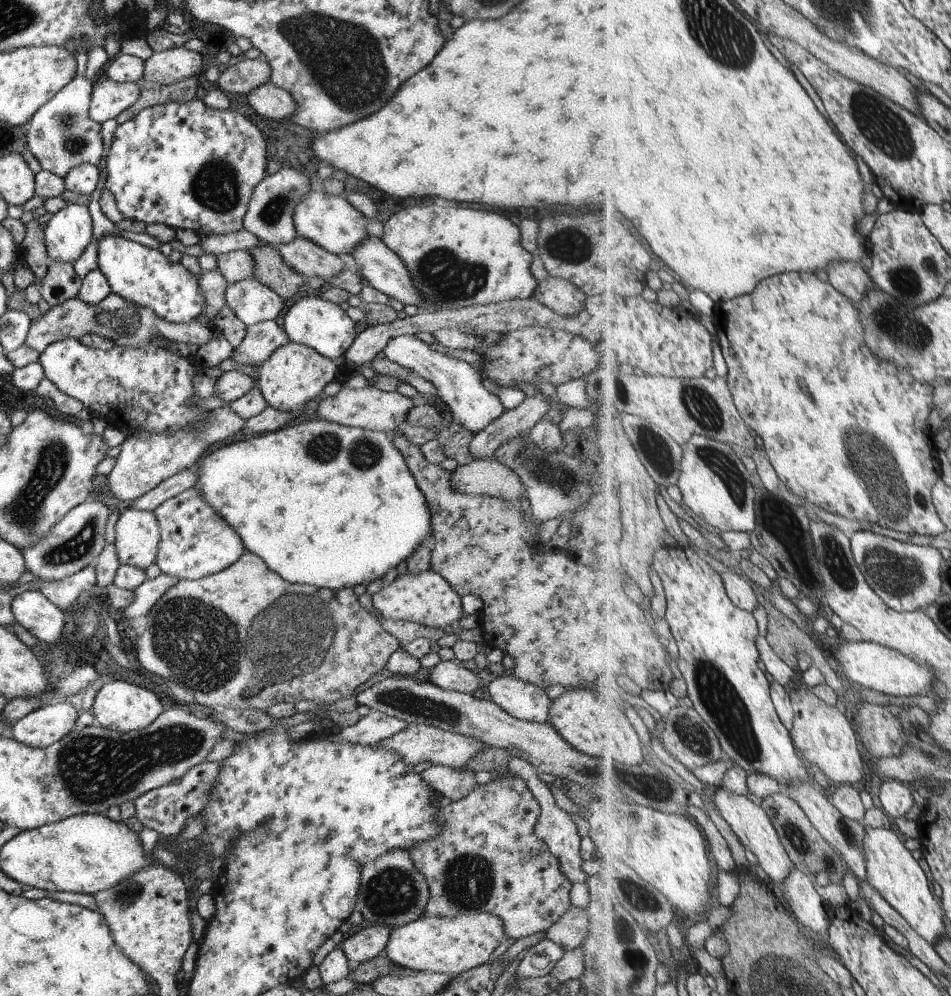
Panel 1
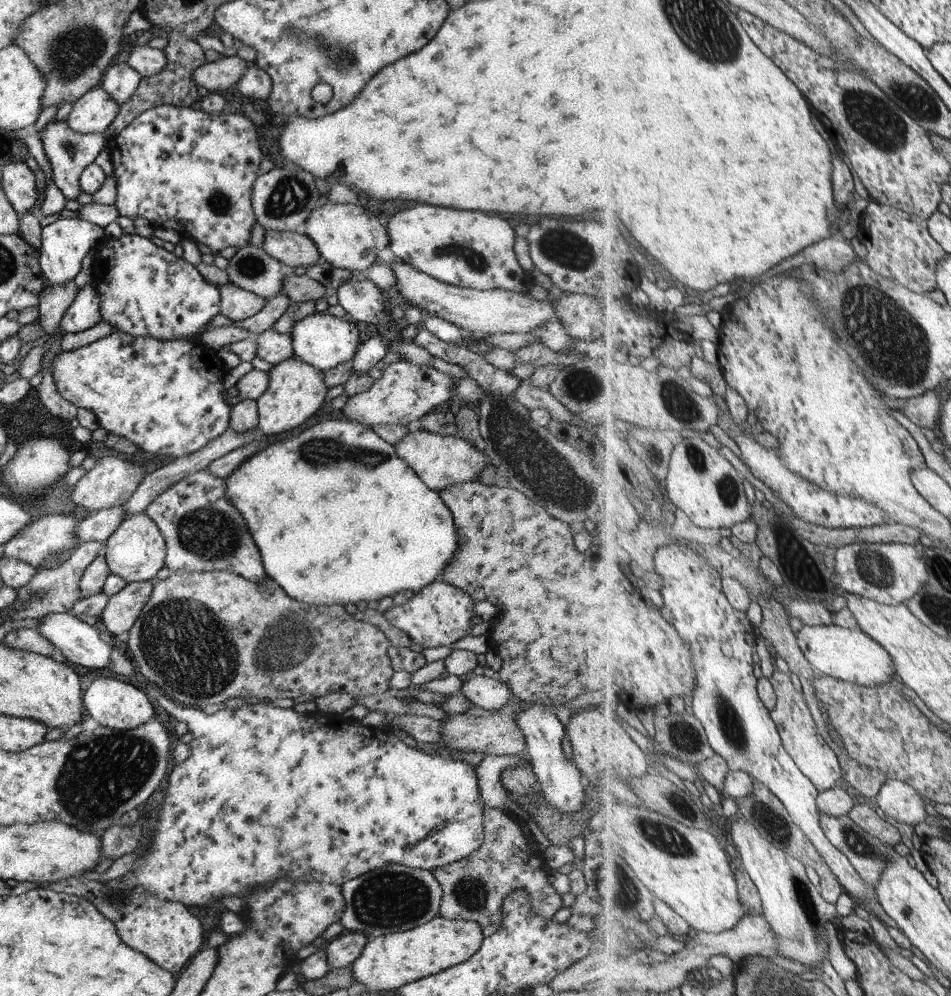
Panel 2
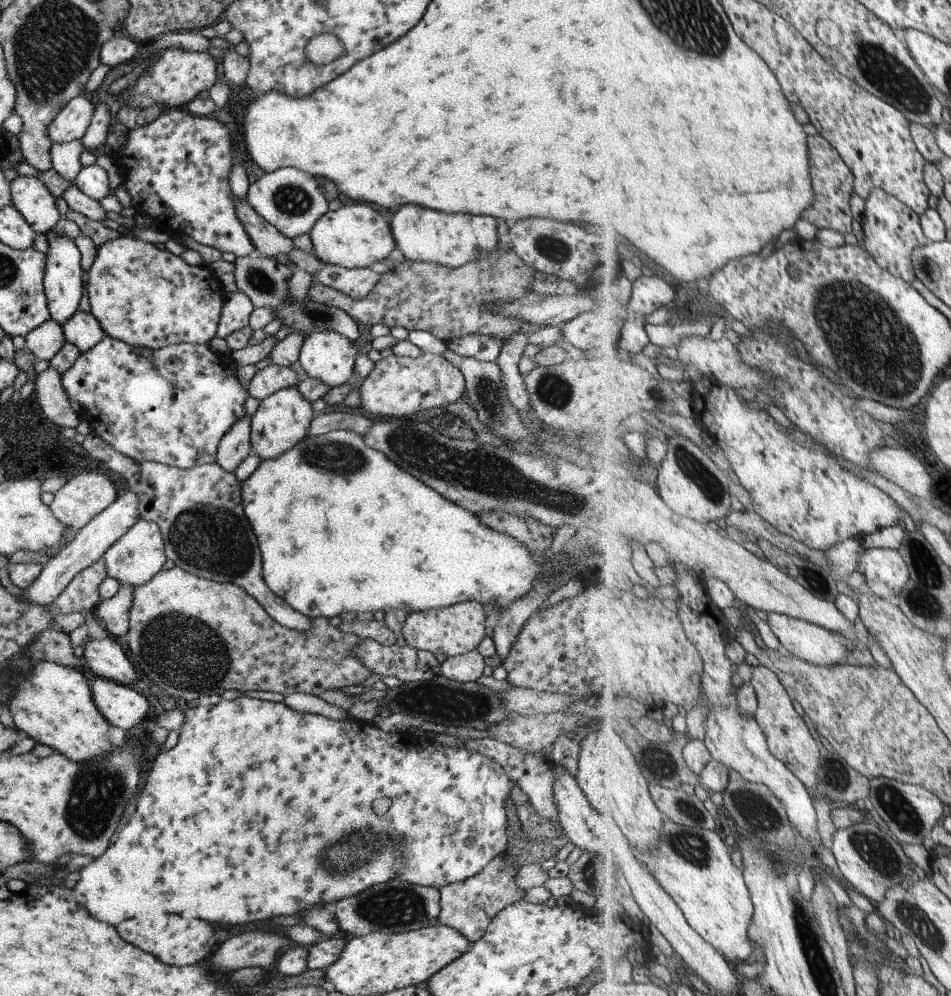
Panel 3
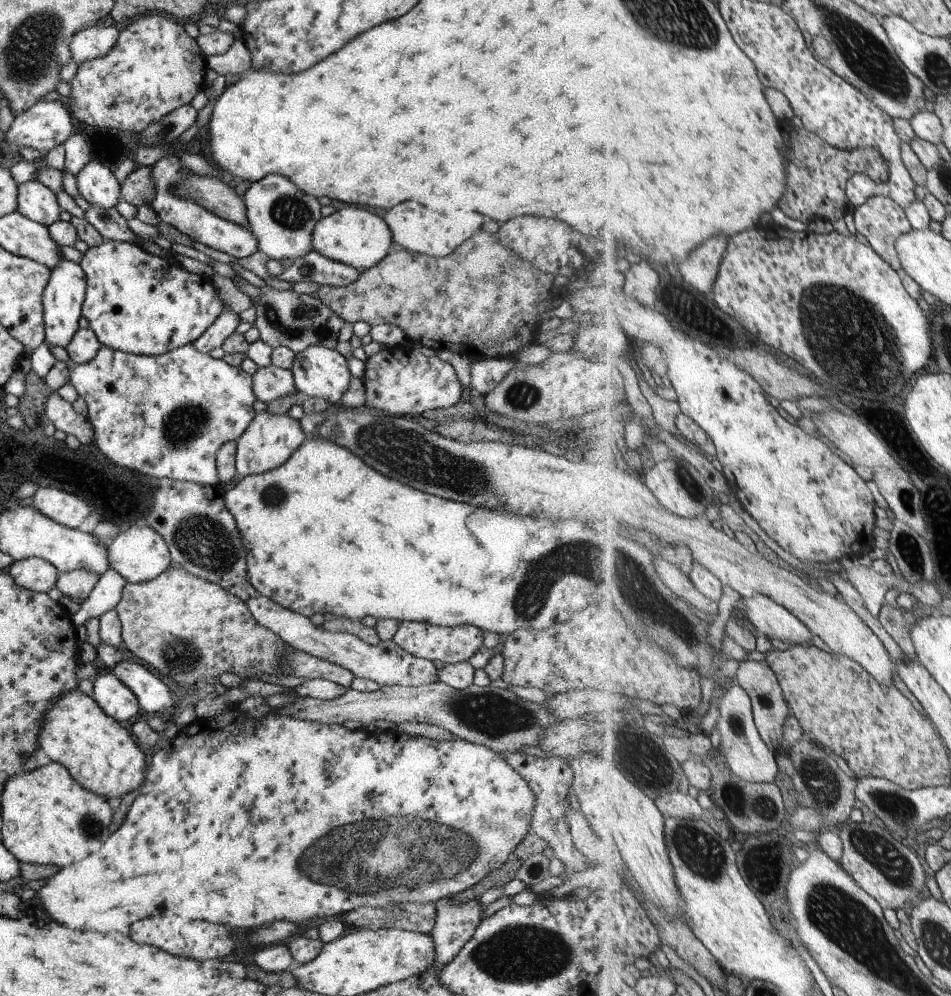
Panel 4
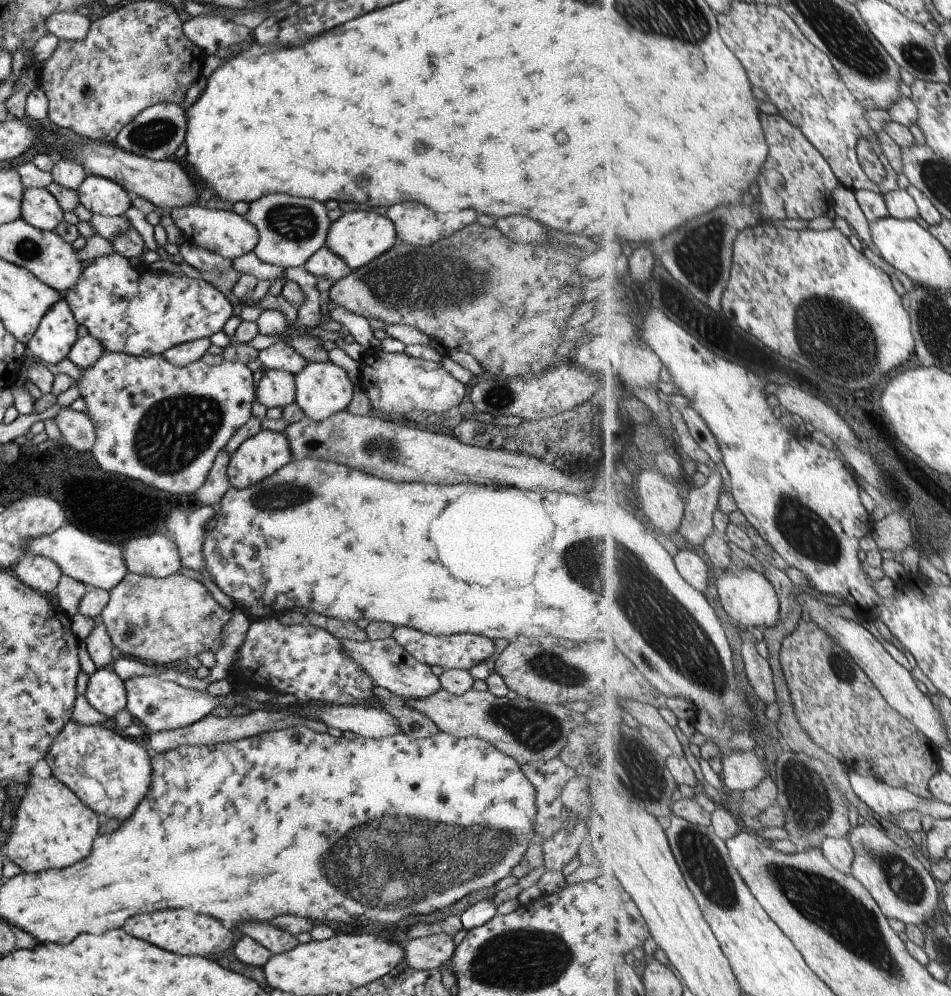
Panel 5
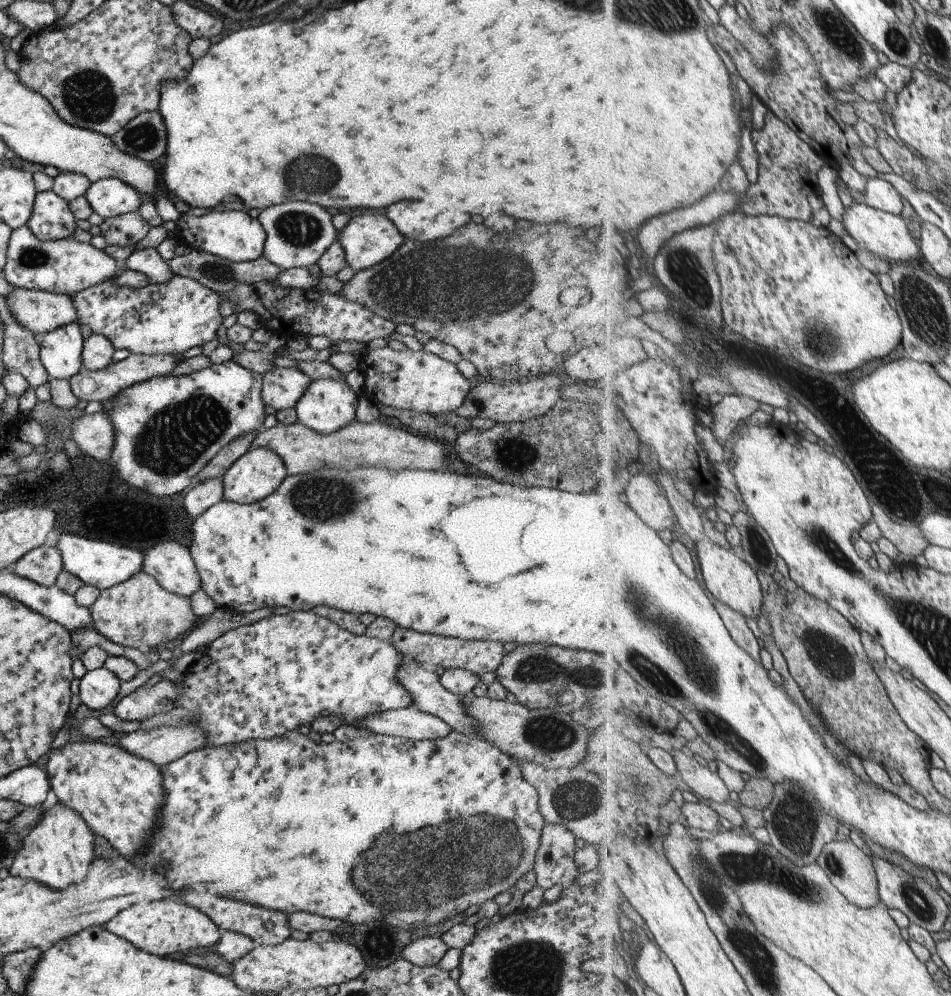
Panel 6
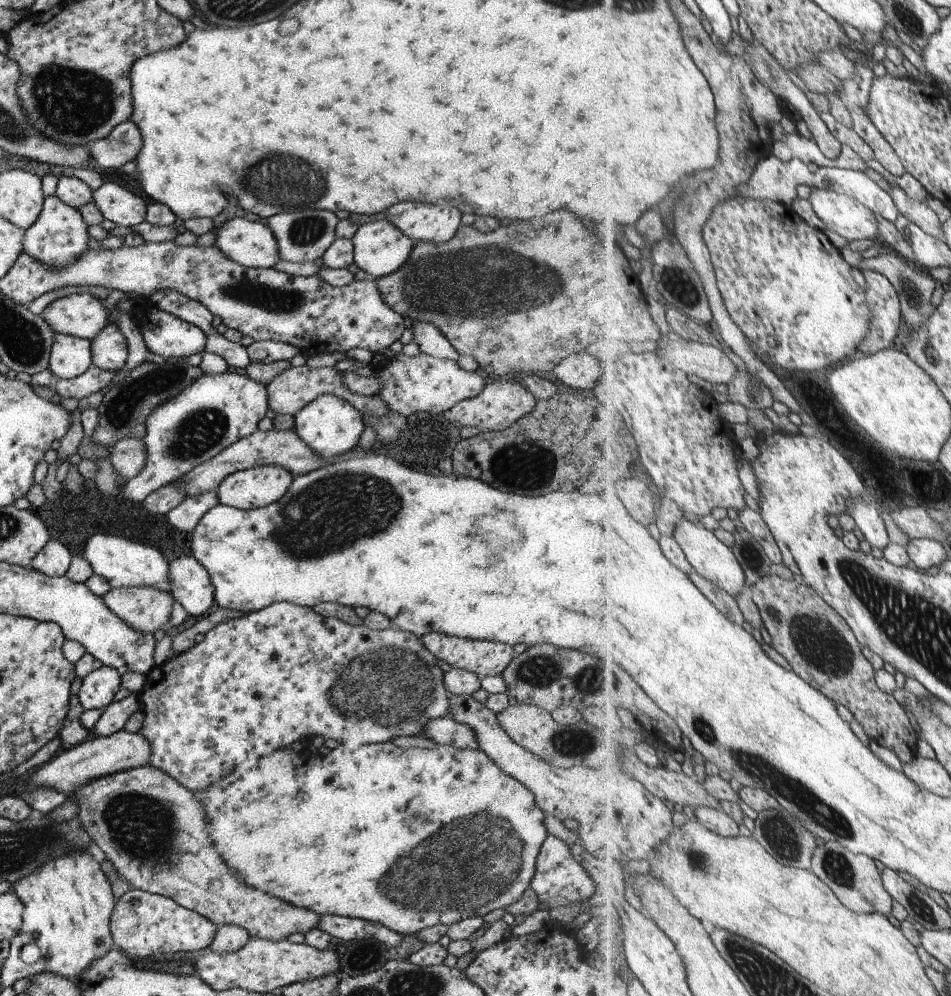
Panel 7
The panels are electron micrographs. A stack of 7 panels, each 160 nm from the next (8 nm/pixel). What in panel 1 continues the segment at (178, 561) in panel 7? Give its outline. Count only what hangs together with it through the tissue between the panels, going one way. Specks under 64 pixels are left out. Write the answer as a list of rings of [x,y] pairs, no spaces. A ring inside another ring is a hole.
[[[131,507],[116,518],[112,543],[120,564],[145,570],[154,563],[159,539],[158,522],[153,511]]]

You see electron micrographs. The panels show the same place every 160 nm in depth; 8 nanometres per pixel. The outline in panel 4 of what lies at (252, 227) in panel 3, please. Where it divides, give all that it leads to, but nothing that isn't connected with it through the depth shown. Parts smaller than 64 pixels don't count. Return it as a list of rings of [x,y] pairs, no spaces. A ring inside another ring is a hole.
[[[192,174],[186,181],[176,183],[172,187],[172,191],[180,197],[189,197],[198,205],[201,205],[208,211],[215,213],[215,216],[231,221],[232,223],[238,224],[239,226],[245,227],[246,229],[248,228],[244,200],[239,197],[235,191],[233,191],[232,186],[230,187],[229,184],[223,183],[219,179],[200,177],[198,175]]]

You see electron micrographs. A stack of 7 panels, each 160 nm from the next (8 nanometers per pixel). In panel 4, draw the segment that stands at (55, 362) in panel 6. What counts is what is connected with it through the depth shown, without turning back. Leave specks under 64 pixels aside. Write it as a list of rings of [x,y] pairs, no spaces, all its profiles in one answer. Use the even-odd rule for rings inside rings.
[[[59,259],[50,270],[50,275],[42,292],[42,319],[44,324],[44,343],[63,347],[71,340],[78,329],[86,282],[84,272],[76,262]]]

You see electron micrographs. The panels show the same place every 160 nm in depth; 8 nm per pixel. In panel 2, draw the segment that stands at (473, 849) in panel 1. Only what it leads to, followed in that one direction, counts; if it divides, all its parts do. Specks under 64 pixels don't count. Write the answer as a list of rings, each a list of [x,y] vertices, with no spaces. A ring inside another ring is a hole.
[[[495,807],[482,808],[482,841],[478,849],[475,849],[469,856],[453,861],[452,864],[443,865],[432,870],[432,875],[439,883],[442,890],[442,897],[438,908],[438,915],[443,919],[461,919],[475,921],[482,928],[484,937],[491,936],[498,931],[502,921],[502,902],[515,891],[523,891],[528,898],[531,911],[537,912],[539,917],[551,919],[553,914],[562,907],[562,900],[547,882],[549,874],[543,858],[544,852],[530,845],[528,836],[522,831],[518,822]]]

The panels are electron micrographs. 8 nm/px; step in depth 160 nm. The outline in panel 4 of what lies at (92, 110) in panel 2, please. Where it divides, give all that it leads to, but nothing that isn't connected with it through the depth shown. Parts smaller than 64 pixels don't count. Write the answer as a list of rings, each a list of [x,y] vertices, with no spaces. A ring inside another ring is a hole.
[[[43,100],[13,116],[13,123],[2,137],[14,150],[27,146],[42,153],[62,145],[73,127],[73,118],[65,104]]]

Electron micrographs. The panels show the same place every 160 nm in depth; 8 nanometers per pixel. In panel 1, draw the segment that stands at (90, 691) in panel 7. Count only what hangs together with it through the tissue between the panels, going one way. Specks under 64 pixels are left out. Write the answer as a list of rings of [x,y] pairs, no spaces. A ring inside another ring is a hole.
[[[114,680],[103,684],[91,706],[90,713],[94,716],[95,724],[120,733],[145,728],[164,711],[157,694],[153,691],[129,684],[126,681]]]

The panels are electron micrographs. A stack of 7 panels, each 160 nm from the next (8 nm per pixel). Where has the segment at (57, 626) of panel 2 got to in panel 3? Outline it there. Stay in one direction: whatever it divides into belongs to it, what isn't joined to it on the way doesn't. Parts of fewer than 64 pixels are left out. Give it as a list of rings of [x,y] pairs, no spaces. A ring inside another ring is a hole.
[[[86,638],[82,646],[84,664],[95,677],[111,679],[124,685],[129,685],[136,678],[133,666],[113,638]]]

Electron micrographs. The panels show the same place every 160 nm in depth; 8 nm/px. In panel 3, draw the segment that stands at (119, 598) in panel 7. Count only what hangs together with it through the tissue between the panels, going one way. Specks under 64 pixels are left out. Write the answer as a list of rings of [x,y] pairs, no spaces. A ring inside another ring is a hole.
[[[172,567],[168,570],[160,570],[155,576],[151,577],[142,585],[134,587],[134,595],[132,598],[132,607],[128,614],[128,629],[127,629],[127,656],[131,656],[131,664],[140,670],[141,674],[159,686],[163,694],[167,694],[169,698],[179,699],[179,702],[184,705],[195,704],[199,696],[211,696],[211,694],[219,695],[224,690],[239,690],[241,693],[252,695],[265,695],[266,692],[279,692],[283,696],[293,693],[307,693],[316,697],[327,690],[339,690],[345,686],[358,685],[363,682],[370,674],[370,670],[360,661],[360,658],[349,651],[353,649],[360,638],[353,633],[344,633],[344,629],[335,620],[329,620],[327,617],[318,616],[310,620],[310,629],[306,631],[298,631],[290,629],[276,623],[266,612],[261,608],[261,605],[251,598],[240,586],[230,582],[213,582],[205,580],[193,575],[190,572],[185,572],[182,568]]]

